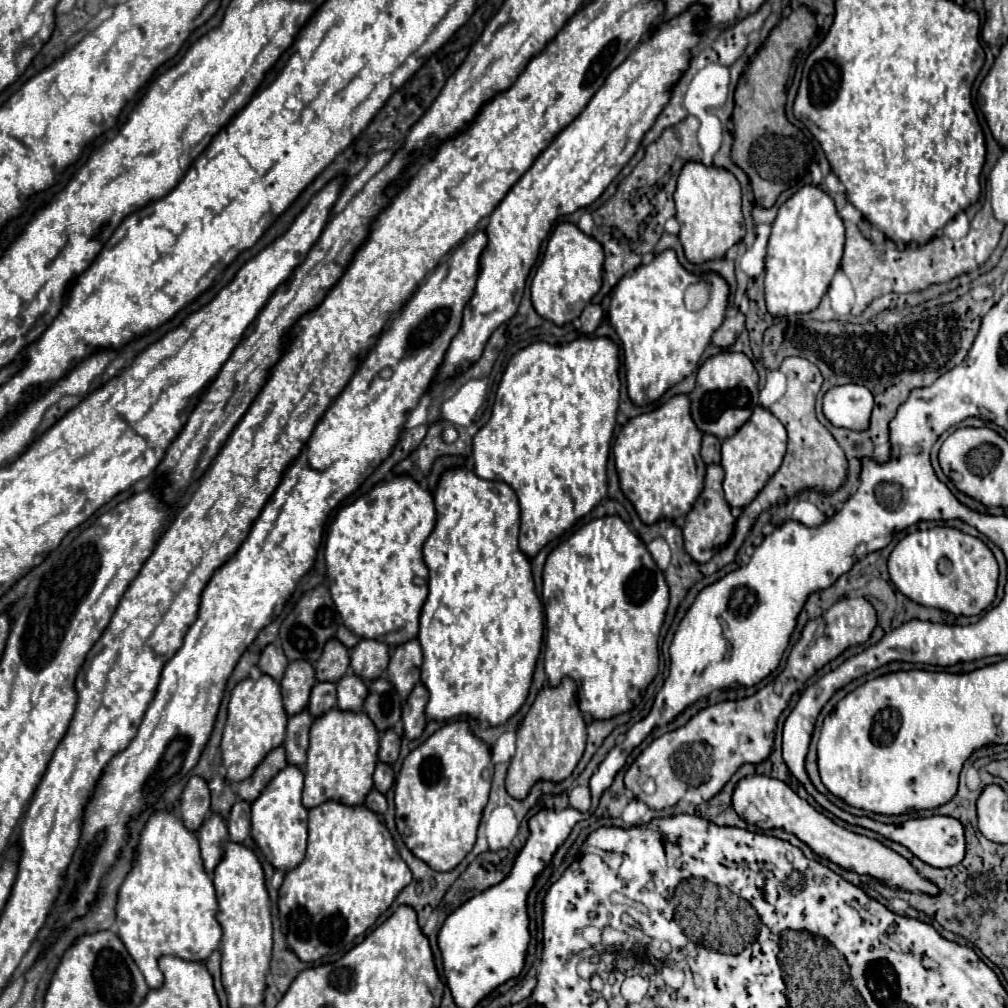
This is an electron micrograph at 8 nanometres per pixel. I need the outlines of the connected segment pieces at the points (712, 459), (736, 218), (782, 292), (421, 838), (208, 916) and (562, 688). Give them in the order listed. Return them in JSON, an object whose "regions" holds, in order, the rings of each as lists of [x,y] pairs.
{"regions":[[[[705,434],[703,444],[701,444],[701,456],[705,464],[717,464],[721,460],[721,440]]],[[[701,162],[685,164],[677,180],[675,206],[675,218],[681,226],[679,240],[683,244],[685,258],[693,264],[725,258],[727,250],[739,244],[745,236],[745,222],[741,214],[741,188],[737,178],[727,170],[705,166]]],[[[803,186],[781,208],[771,226],[771,238],[765,256],[765,302],[771,316],[793,316],[815,310],[835,276],[845,244],[845,226],[835,210],[835,202],[817,186]]],[[[453,720],[437,730],[429,740],[425,740],[417,750],[413,750],[397,776],[395,782],[395,822],[397,830],[407,844],[407,848],[435,872],[453,870],[473,848],[477,838],[477,828],[483,816],[483,808],[489,800],[489,788],[493,780],[493,762],[487,744],[477,738],[465,720]]],[[[155,812],[145,824],[137,848],[137,860],[133,870],[127,874],[117,900],[117,936],[123,940],[127,952],[143,972],[149,988],[159,988],[163,984],[163,974],[159,970],[161,956],[177,956],[189,962],[203,962],[217,950],[221,940],[221,926],[215,918],[217,898],[211,876],[203,868],[199,856],[199,842],[193,832],[189,832],[181,820],[171,812]]],[[[565,678],[557,688],[545,686],[517,730],[517,750],[505,780],[507,794],[515,800],[523,800],[539,780],[561,782],[569,778],[585,752],[585,740],[587,730],[577,704],[577,684],[571,678]]]]}

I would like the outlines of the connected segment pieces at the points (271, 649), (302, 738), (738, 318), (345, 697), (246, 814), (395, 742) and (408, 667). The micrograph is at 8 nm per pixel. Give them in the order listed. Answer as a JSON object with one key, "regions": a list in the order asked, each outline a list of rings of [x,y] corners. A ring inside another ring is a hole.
{"regions":[[[[269,644],[269,646],[261,652],[261,658],[259,658],[259,664],[257,664],[257,666],[259,666],[261,674],[267,674],[267,676],[271,676],[275,682],[279,682],[279,680],[283,678],[285,670],[287,670],[287,666],[289,666],[289,660],[287,660],[287,656],[281,652],[281,648]]],[[[307,710],[289,718],[287,738],[285,738],[287,764],[293,764],[297,768],[305,768],[307,746],[309,746],[309,728],[311,728],[311,724],[313,724],[313,718],[309,716]]],[[[737,312],[733,318],[725,318],[725,322],[719,326],[719,330],[713,334],[713,346],[717,348],[729,348],[731,344],[735,344],[735,340],[739,338],[739,334],[745,328],[745,316],[741,312]]],[[[347,672],[337,682],[337,708],[347,712],[361,712],[367,696],[367,686],[353,672]]],[[[243,800],[235,802],[231,816],[227,820],[227,828],[229,828],[229,838],[237,844],[243,844],[251,828],[251,804],[249,802],[243,802]]],[[[393,730],[385,732],[379,742],[379,762],[393,764],[399,758],[399,746],[401,746],[401,738]]],[[[409,640],[391,650],[387,680],[395,686],[401,700],[407,700],[411,690],[419,684],[421,662],[423,662],[423,654],[417,640]]]]}

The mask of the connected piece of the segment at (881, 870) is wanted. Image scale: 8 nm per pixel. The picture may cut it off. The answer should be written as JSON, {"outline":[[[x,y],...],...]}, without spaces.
{"outline":[[[747,776],[747,778],[743,778],[735,786],[735,792],[733,792],[733,808],[741,816],[749,804],[755,804],[767,816],[767,822],[763,822],[763,828],[783,828],[785,832],[795,834],[817,856],[827,858],[827,860],[831,860],[833,864],[837,864],[845,870],[871,876],[875,880],[881,880],[885,886],[899,888],[899,890],[905,890],[905,892],[939,896],[939,888],[931,880],[919,876],[919,872],[909,864],[909,860],[905,860],[903,856],[899,856],[891,848],[883,846],[879,840],[871,840],[867,836],[859,836],[855,832],[849,832],[843,826],[837,826],[825,814],[817,812],[809,802],[799,798],[781,780],[775,780],[775,778],[769,778],[769,776]]]}

